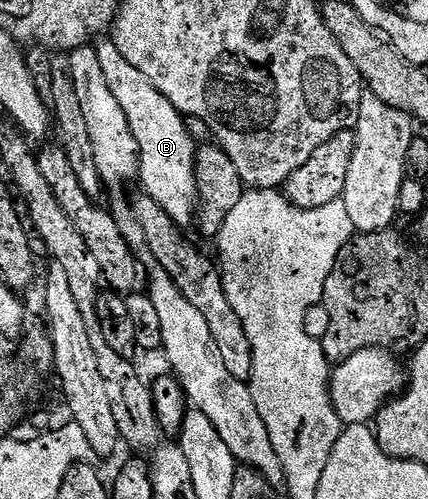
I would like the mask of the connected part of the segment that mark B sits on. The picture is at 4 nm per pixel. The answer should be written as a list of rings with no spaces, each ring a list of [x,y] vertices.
[[[114,41],[103,42],[107,43],[98,44],[95,47],[95,52],[101,61],[101,69],[105,73],[109,89],[113,89],[113,97],[117,97],[117,101],[121,101],[121,107],[125,109],[125,117],[129,117],[129,127],[133,129],[133,135],[137,137],[139,145],[139,176],[141,184],[143,183],[142,190],[149,197],[153,197],[153,201],[157,201],[161,205],[161,209],[165,209],[165,213],[169,213],[169,217],[173,217],[173,221],[177,226],[184,229],[190,228],[190,223],[192,226],[197,219],[199,186],[195,176],[197,144],[189,137],[189,132],[185,127],[185,118],[157,90],[153,85],[153,81],[149,81],[149,77],[145,77],[145,73],[139,72],[138,69],[133,69],[133,65],[129,65],[129,61],[125,61],[125,57],[121,57],[121,53]]]

